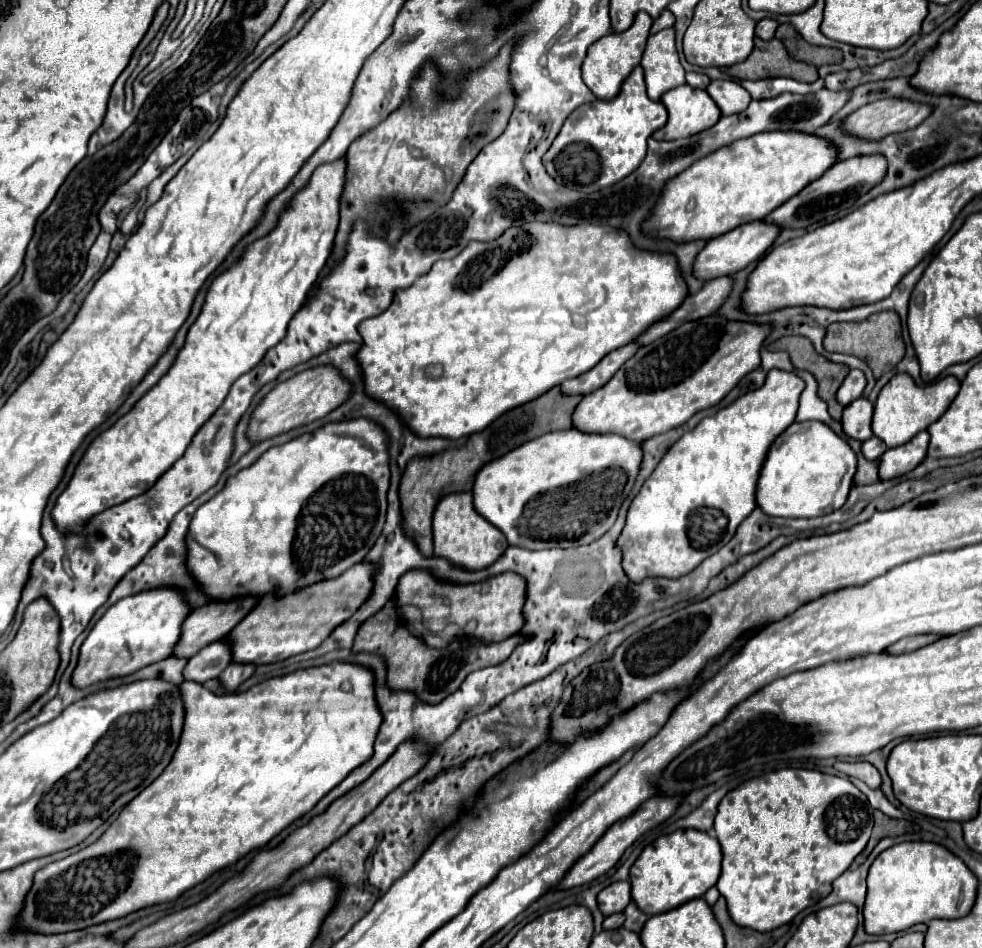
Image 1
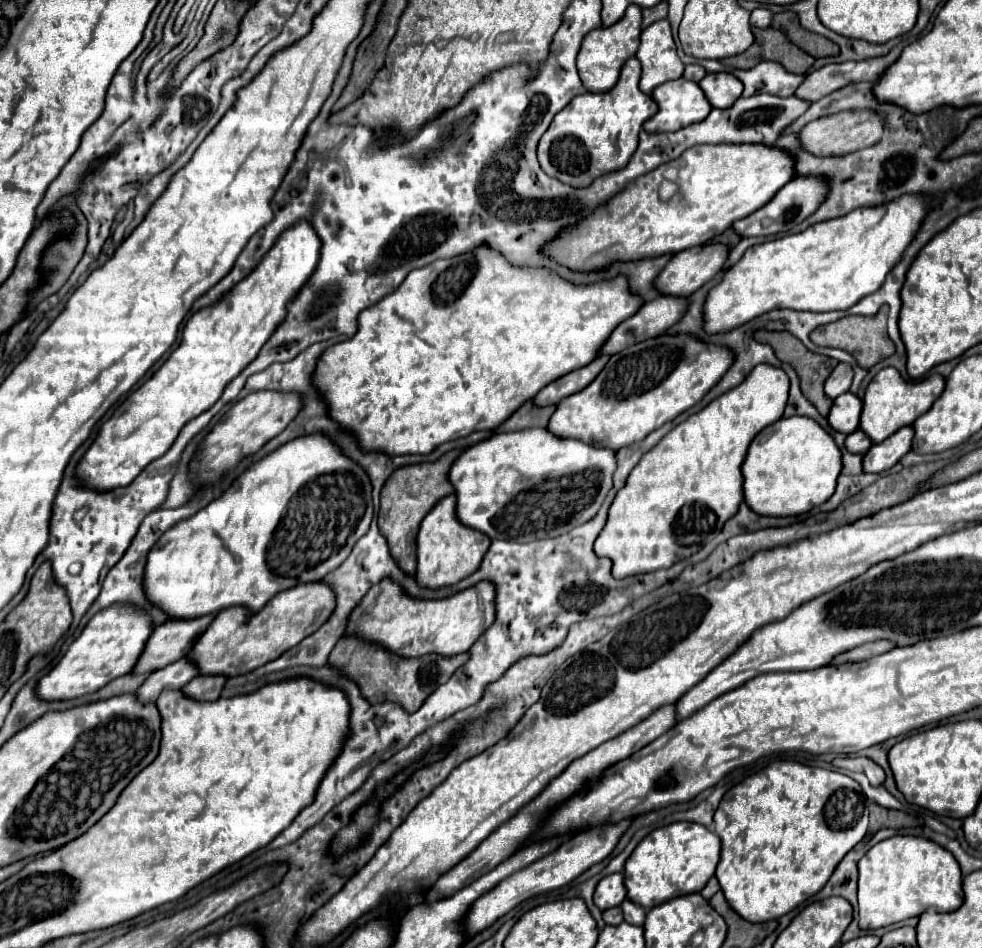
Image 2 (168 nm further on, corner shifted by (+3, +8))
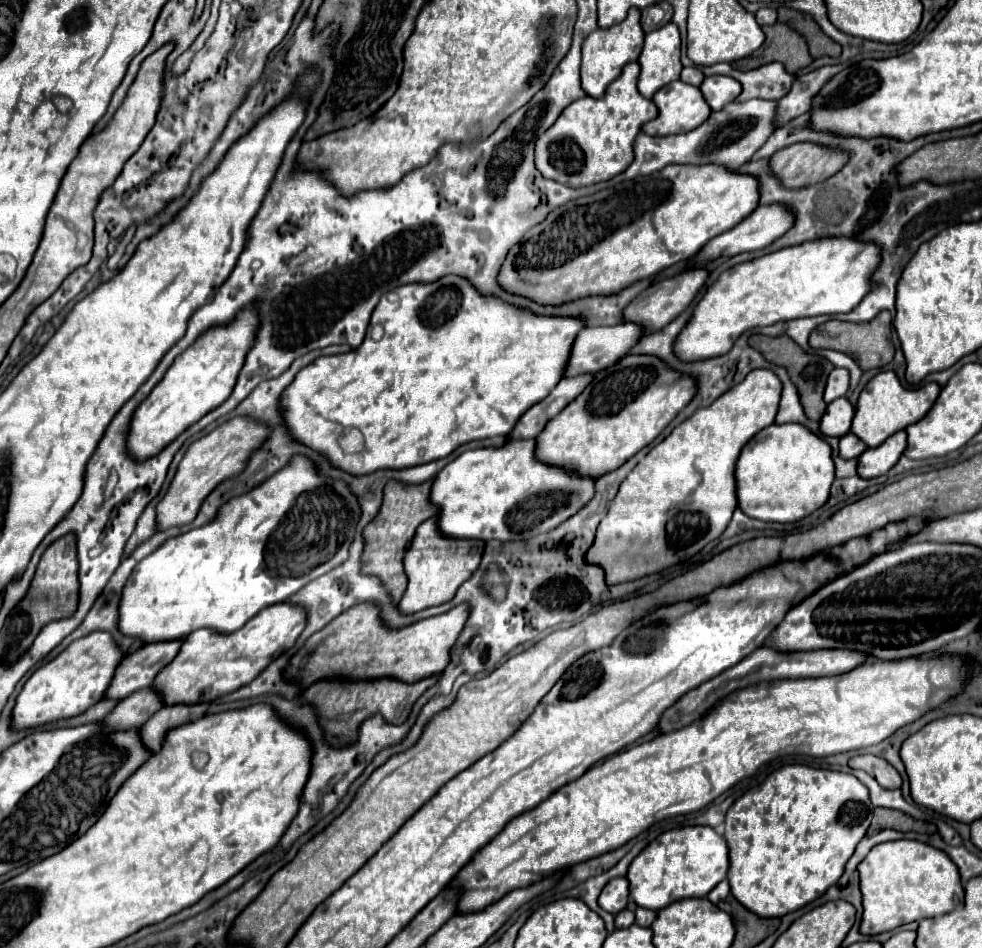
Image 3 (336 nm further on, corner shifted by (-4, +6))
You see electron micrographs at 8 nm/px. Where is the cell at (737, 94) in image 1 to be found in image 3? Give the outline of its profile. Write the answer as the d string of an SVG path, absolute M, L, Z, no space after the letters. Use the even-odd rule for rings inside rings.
M708 76L700 84L700 92L712 110L720 110L726 104L734 102L742 86L730 76Z

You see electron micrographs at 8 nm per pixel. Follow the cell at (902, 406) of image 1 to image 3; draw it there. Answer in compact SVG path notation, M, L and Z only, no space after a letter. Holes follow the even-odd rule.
M892 370L878 372L860 392L850 432L856 434L868 448L876 448L888 436L896 434L898 430L904 430L908 424L922 420L926 412L932 408L932 404L936 402L938 392L940 392L940 386L934 382L918 386L918 388L902 388Z

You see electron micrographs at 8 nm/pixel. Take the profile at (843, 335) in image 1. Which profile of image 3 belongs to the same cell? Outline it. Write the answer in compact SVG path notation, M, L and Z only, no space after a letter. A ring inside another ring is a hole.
M880 312L880 316L876 316L874 320L862 322L862 324L828 320L828 322L820 324L810 334L808 344L812 348L830 348L830 350L844 352L844 354L852 356L862 370L872 370L872 368L880 368L880 366L888 364L892 360L892 356L894 356L894 346L888 340L890 332L892 332L892 314L890 312Z

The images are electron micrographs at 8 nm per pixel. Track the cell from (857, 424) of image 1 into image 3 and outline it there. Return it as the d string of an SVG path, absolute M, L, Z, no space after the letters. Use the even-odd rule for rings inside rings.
M838 398L826 406L824 418L820 418L820 432L824 436L844 436L850 432L854 406L846 398Z

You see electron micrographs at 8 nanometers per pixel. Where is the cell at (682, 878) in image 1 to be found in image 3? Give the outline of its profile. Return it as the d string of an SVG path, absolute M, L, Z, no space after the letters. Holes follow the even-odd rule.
M688 826L660 834L630 864L628 882L634 902L648 910L662 910L682 898L704 898L728 872L728 846L710 826Z

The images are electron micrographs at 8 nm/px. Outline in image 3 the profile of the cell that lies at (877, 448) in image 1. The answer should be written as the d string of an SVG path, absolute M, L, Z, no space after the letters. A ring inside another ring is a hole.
M852 434L842 436L840 442L838 442L838 454L842 458L858 458L864 450L866 450L866 444L860 438L852 436Z

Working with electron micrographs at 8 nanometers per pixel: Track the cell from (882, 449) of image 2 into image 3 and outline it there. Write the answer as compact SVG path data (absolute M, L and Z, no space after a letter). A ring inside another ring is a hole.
M896 432L878 448L868 448L858 458L858 476L860 478L878 478L884 476L902 456L906 448L906 432Z

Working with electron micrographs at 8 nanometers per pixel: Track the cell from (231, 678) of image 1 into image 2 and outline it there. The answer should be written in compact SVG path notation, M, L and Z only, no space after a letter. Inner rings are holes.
M201 674L193 678L193 682L185 684L183 690L187 696L195 700L217 700L221 696L225 682L227 682L227 676L223 674Z

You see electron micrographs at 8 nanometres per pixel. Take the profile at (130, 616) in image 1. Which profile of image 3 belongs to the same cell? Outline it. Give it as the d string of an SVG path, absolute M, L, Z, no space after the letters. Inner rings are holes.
M92 632L76 642L72 642L54 660L42 664L24 684L12 708L10 728L38 728L62 718L72 718L86 712L90 706L102 700L104 690L110 686L116 666L124 654L112 640L108 632Z

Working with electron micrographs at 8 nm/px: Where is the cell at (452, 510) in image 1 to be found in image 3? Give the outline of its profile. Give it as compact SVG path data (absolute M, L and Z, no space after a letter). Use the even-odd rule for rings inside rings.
M436 518L426 520L416 530L410 550L404 556L404 572L408 576L406 592L398 604L402 614L414 614L430 606L440 606L456 594L462 582L466 582L480 566L484 542L480 540L448 540L438 532Z

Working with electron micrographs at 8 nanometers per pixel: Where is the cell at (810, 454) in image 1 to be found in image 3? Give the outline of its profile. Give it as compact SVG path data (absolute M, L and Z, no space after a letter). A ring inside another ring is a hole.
M772 424L742 448L736 470L738 508L764 522L796 522L818 510L830 496L834 462L830 446L802 424Z

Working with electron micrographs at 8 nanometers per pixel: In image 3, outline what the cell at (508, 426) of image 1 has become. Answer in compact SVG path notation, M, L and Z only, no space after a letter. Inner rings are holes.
M388 480L388 484L384 486L384 500L382 500L378 514L362 530L362 538L364 538L362 572L378 576L384 582L386 590L390 592L390 598L394 604L396 604L396 600L402 598L402 594L406 590L406 574L404 574L402 562L404 562L404 554L410 548L414 532L424 520L436 516L436 510L438 510L428 500L430 486L432 486L432 480L418 484L418 486L412 486L412 484L408 486L408 484L402 484L396 480Z

